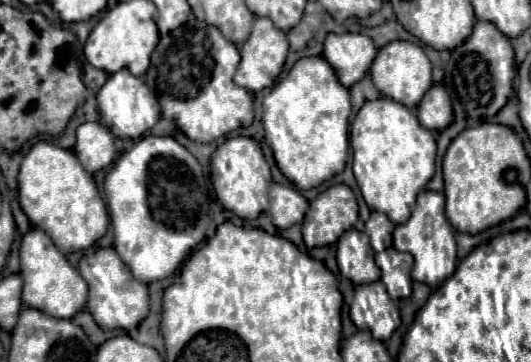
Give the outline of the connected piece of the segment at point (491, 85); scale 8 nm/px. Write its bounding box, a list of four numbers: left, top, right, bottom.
[445,22,515,122]

